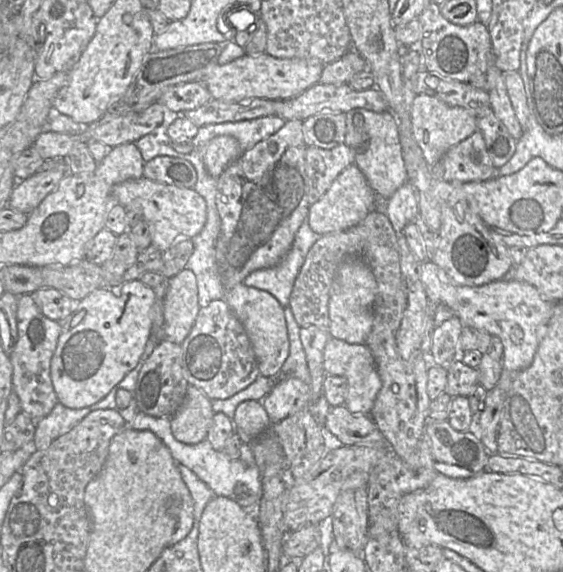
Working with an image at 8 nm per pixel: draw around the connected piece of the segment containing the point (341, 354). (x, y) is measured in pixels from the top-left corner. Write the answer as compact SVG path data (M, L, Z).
M329 338L323 351L323 367L327 375L347 379L348 392L344 406L355 415L369 415L382 385L370 348L365 344L348 344Z

